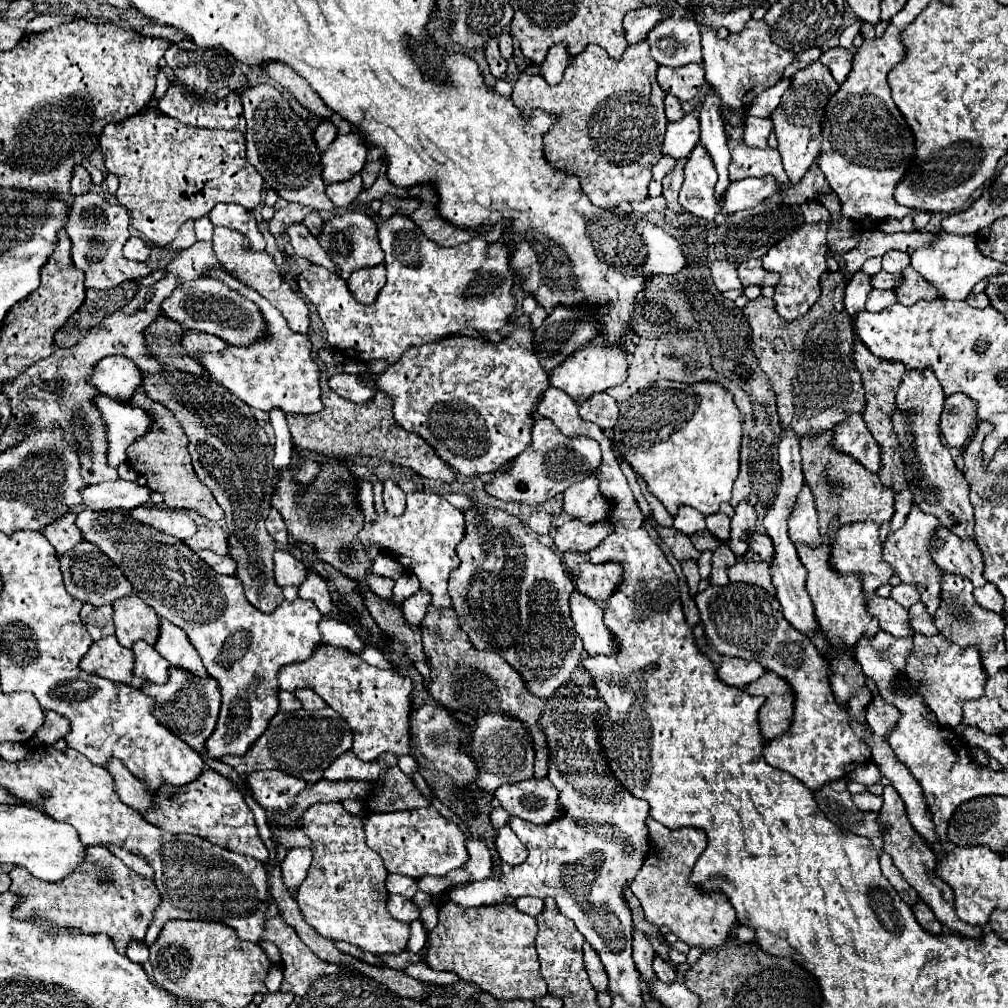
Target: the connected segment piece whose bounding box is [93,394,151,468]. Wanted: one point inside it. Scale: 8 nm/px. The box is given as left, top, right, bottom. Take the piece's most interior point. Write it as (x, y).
(123, 424)

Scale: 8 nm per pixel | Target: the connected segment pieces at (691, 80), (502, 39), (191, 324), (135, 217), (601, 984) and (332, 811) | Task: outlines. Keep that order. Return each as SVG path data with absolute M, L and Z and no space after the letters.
M685 64L681 68L659 66L657 82L667 94L677 96L679 100L691 100L705 82L705 70L703 64Z
M503 32L499 36L499 48L501 48L501 56L505 60L509 60L511 54L513 54L513 40L511 40L511 34L509 32Z
M197 278L191 282L183 282L183 286L175 288L171 296L163 300L161 308L165 316L179 322L183 330L209 332L227 340L227 344L249 344L249 340L257 340L257 336L261 336L259 308L251 300L229 290L225 284L213 278Z
M149 106L121 122L109 124L101 132L99 146L105 158L105 168L119 176L119 190L115 194L119 204L129 210L131 226L151 244L169 244L185 220L209 214L219 202L241 204L247 210L253 210L261 202L265 180L245 158L245 138L237 130L209 130L191 126L173 120L159 108Z
M589 942L583 944L583 954L585 954L585 968L589 974L589 980L595 990L607 990L607 976L603 970L603 964L597 956L597 952L589 946Z
M339 802L311 804L301 816L301 826L313 840L313 862L299 886L299 896L295 896L307 924L323 938L349 942L371 954L403 952L411 928L397 922L385 908L389 896L385 888L387 870L381 856L367 846L361 818L345 812Z

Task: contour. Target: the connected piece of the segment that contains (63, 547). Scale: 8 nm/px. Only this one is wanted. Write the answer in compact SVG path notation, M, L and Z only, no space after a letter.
M67 512L63 518L43 526L39 532L51 542L51 546L57 550L57 554L65 554L71 550L77 542L81 542L81 532L75 526L75 514Z

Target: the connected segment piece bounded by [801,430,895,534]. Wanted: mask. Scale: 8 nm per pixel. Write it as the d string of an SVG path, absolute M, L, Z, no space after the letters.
M823 430L819 434L807 434L801 440L801 458L803 458L803 474L805 482L813 488L815 504L819 512L819 532L827 532L827 524L833 516L839 516L841 526L861 520L873 520L879 526L887 524L893 516L893 498L895 490L881 484L879 476L869 472L863 464L847 456L845 452L833 446L833 430Z

